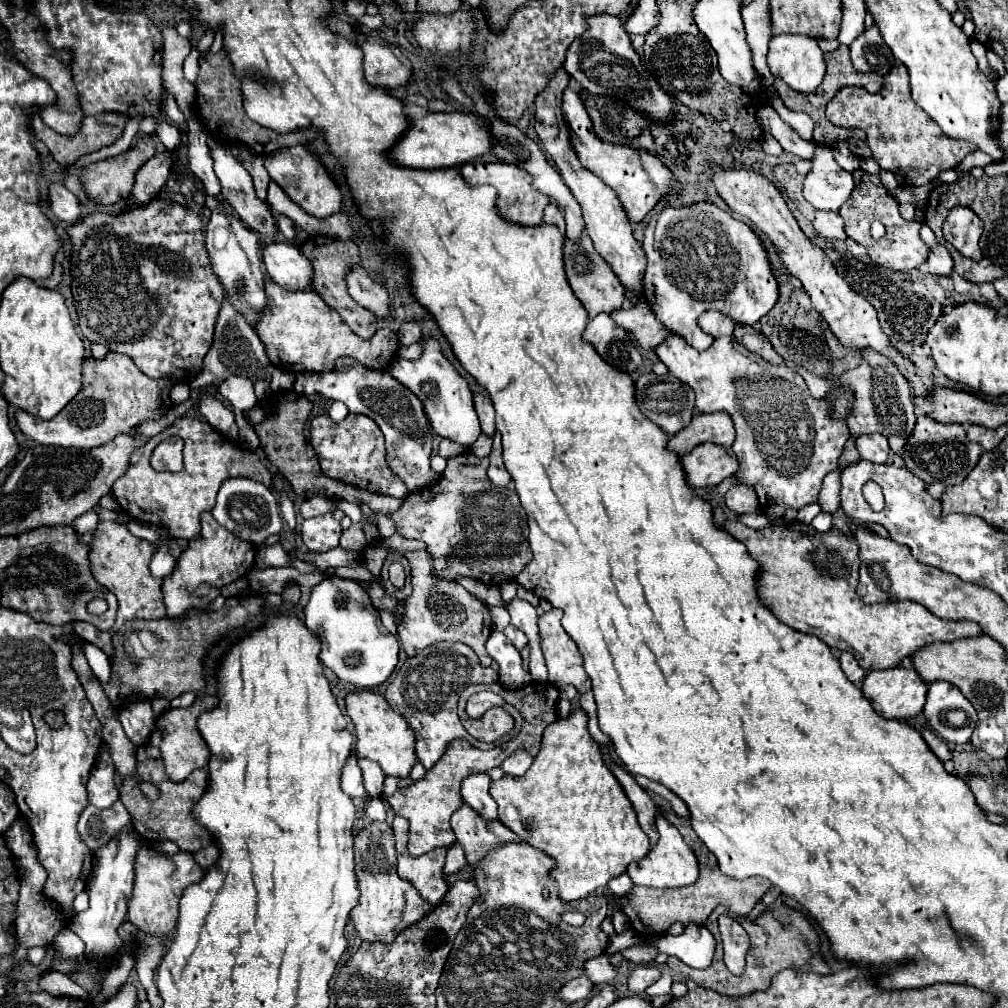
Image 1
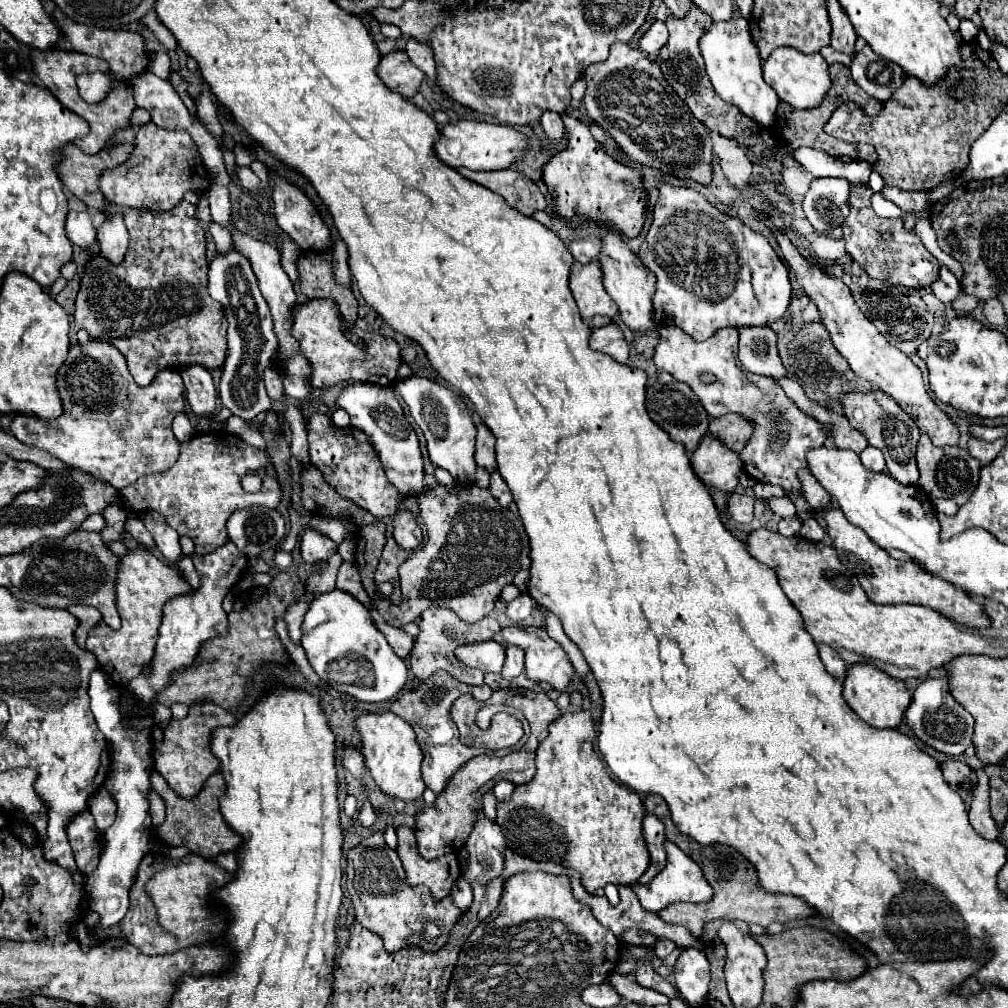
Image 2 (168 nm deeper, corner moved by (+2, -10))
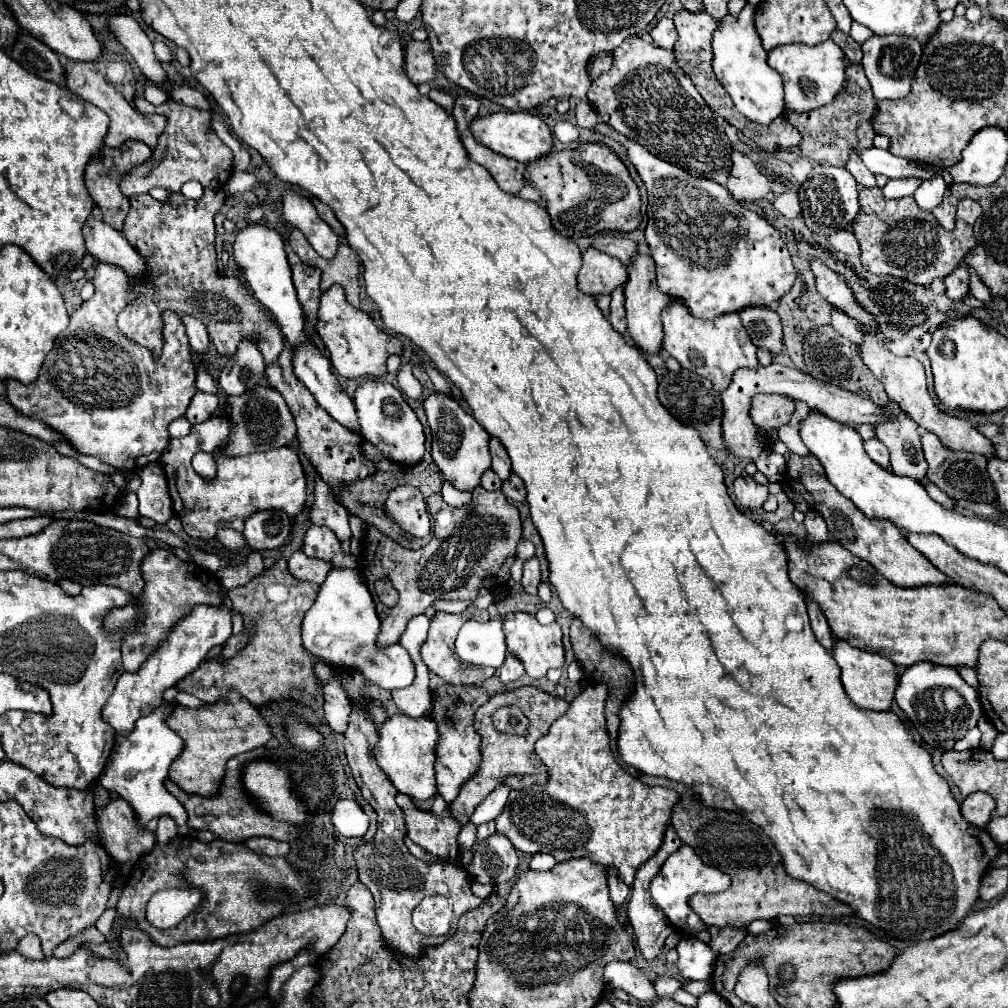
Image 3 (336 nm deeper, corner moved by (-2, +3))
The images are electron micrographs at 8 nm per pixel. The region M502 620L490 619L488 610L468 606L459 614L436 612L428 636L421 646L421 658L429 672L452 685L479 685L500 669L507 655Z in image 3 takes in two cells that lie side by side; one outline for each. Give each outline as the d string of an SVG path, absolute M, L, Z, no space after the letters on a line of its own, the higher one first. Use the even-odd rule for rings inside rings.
M468 606L464 612L459 614L448 614L443 611L436 612L429 624L428 636L421 646L421 658L428 667L429 672L437 674L445 683L452 685L479 685L495 675L497 669L473 666L460 661L455 655L455 641L463 624L469 621L489 622L489 620L488 610L478 609L476 606Z
M502 620L465 622L455 641L455 655L473 666L500 669L507 655Z

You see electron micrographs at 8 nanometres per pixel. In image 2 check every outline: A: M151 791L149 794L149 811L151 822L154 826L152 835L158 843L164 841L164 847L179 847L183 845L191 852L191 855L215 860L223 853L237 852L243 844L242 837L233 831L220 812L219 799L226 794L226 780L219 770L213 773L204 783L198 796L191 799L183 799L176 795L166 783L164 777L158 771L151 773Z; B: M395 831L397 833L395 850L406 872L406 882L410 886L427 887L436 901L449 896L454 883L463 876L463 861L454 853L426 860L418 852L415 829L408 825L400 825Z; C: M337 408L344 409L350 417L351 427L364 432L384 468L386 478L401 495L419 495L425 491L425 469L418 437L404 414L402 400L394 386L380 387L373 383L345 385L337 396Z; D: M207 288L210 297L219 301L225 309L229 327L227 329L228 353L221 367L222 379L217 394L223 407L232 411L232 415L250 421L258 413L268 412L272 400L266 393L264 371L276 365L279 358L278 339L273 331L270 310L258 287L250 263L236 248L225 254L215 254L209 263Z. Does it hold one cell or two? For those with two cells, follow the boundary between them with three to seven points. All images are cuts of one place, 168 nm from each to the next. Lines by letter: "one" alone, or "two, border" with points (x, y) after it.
A: two, border (151, 790), (161, 798), (164, 805), (164, 819), (157, 827), (154, 827)
B: one
C: one
D: one

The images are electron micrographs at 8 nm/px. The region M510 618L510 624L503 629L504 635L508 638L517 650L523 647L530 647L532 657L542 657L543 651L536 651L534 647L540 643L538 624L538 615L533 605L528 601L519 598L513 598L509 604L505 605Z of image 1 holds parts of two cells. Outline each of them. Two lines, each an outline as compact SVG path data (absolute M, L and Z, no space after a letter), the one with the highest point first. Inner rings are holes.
M513 598L509 601L509 604L505 605L510 618L512 626L518 627L526 634L528 638L527 647L530 647L530 653L532 657L542 657L543 651L536 651L534 647L540 643L540 635L538 624L538 615L533 605L530 605L528 601L523 601L519 598Z
M510 623L506 628L503 629L503 633L506 635L509 642L513 643L513 646L517 647L517 650L527 647L528 638L526 638L526 634L522 632L522 630L518 629L518 627L512 626Z

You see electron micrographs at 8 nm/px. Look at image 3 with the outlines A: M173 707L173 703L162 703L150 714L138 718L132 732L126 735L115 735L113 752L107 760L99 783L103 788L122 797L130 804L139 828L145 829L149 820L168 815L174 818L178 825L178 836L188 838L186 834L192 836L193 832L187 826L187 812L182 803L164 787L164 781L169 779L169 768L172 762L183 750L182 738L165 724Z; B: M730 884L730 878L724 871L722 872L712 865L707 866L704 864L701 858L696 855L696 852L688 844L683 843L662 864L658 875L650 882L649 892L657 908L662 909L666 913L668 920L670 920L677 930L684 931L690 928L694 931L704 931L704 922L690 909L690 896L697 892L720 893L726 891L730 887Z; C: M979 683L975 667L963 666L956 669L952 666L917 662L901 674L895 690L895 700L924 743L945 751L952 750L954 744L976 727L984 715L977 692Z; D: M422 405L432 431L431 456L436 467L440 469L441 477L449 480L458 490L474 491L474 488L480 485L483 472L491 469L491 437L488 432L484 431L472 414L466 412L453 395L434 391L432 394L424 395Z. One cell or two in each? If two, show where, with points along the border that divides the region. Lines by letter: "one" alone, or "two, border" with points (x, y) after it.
A: one
B: one
C: two, border (958, 669), (959, 675), (976, 691)
D: one

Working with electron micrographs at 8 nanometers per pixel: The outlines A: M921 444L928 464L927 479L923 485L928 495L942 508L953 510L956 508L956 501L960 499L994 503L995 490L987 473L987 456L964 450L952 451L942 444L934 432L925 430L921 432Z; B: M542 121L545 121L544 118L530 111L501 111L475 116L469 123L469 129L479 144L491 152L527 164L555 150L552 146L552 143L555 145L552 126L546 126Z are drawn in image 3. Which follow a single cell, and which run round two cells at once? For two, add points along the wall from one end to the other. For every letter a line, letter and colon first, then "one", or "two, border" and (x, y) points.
A: two, border (926, 482), (937, 485), (955, 501)
B: one

